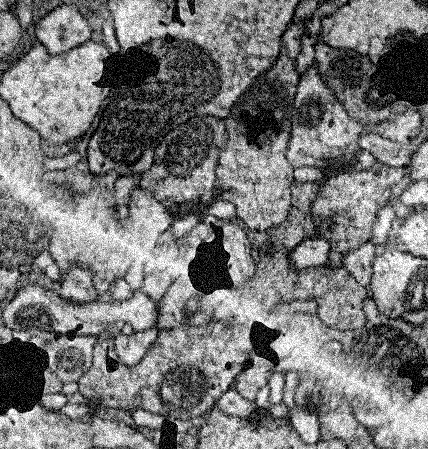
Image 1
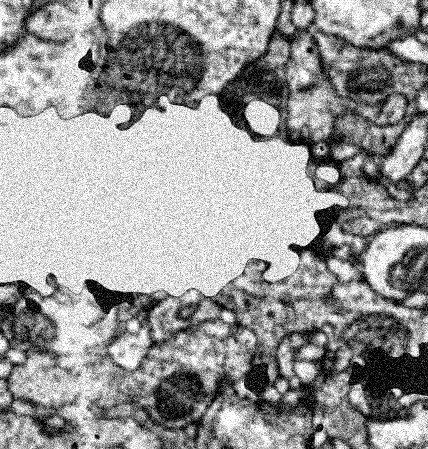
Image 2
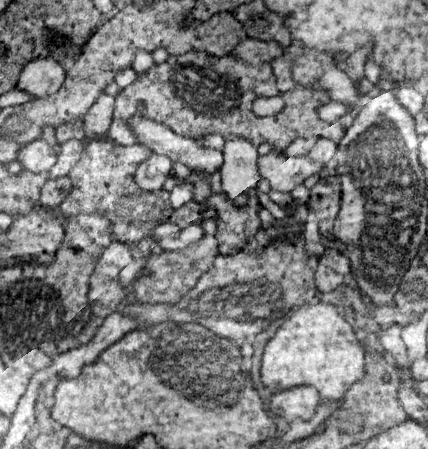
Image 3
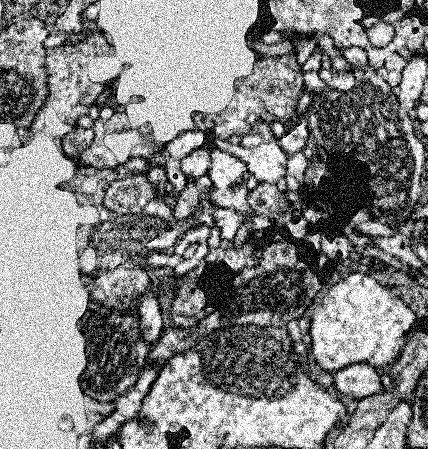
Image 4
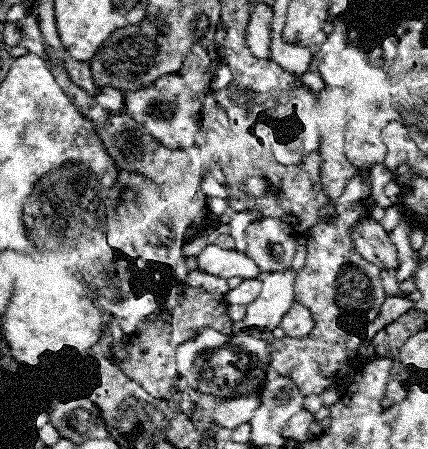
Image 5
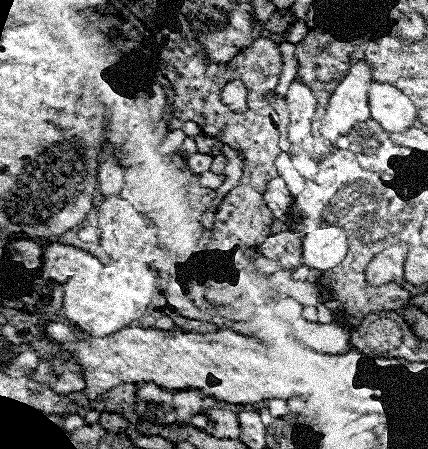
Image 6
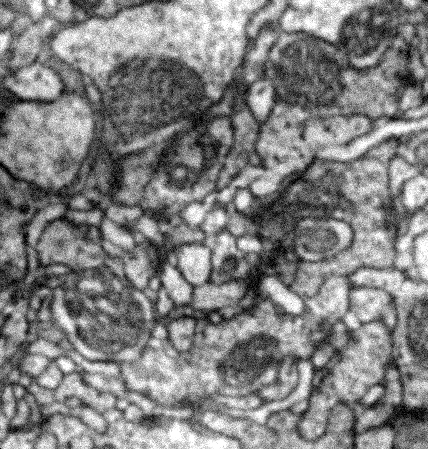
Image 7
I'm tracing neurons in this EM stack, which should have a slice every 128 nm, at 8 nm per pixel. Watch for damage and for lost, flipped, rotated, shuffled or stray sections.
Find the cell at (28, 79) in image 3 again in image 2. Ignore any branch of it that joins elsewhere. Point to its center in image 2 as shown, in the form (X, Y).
(403, 260)

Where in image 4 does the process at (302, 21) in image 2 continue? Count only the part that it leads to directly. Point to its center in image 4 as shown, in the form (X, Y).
(149, 313)

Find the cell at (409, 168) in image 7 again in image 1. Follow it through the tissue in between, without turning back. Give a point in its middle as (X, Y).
(418, 193)

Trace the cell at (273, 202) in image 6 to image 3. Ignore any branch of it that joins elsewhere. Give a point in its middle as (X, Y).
(151, 175)

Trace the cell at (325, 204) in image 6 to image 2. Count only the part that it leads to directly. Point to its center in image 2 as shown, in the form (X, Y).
(180, 378)

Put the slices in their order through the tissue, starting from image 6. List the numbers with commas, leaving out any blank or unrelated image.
6, 3, 4, 7, 5, 1, 2

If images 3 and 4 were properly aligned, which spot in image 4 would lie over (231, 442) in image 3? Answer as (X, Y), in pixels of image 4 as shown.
(302, 429)

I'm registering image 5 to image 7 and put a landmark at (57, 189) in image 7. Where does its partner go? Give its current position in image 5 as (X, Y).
(104, 329)

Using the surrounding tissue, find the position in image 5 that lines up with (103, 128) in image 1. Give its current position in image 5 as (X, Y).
(97, 296)

